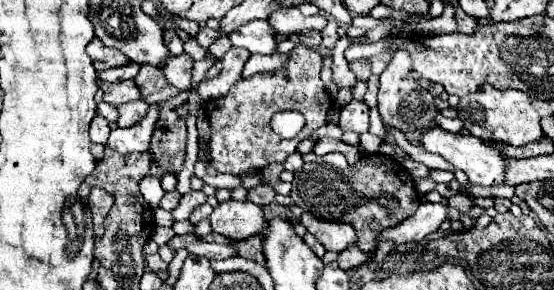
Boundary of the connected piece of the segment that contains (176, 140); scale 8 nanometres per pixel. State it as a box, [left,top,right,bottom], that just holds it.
[148,90,202,174]

